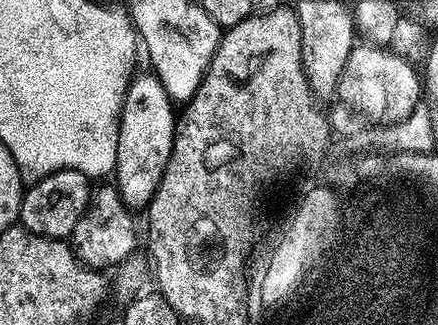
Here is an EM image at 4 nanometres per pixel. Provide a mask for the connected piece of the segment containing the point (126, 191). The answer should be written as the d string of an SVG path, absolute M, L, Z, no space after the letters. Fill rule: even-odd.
M134 74L121 101L115 186L117 192L121 194L121 200L130 209L148 208L151 197L163 177L173 148L174 100L170 99L167 89L163 89L156 74L148 74Z

